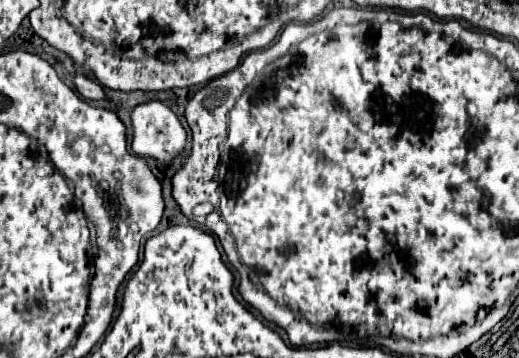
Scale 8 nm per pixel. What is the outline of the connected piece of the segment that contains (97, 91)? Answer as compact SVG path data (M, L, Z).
M73 74L73 84L77 88L77 92L83 96L83 98L89 98L89 100L101 100L105 94L103 94L103 88L95 82L95 80L89 80L85 74Z

